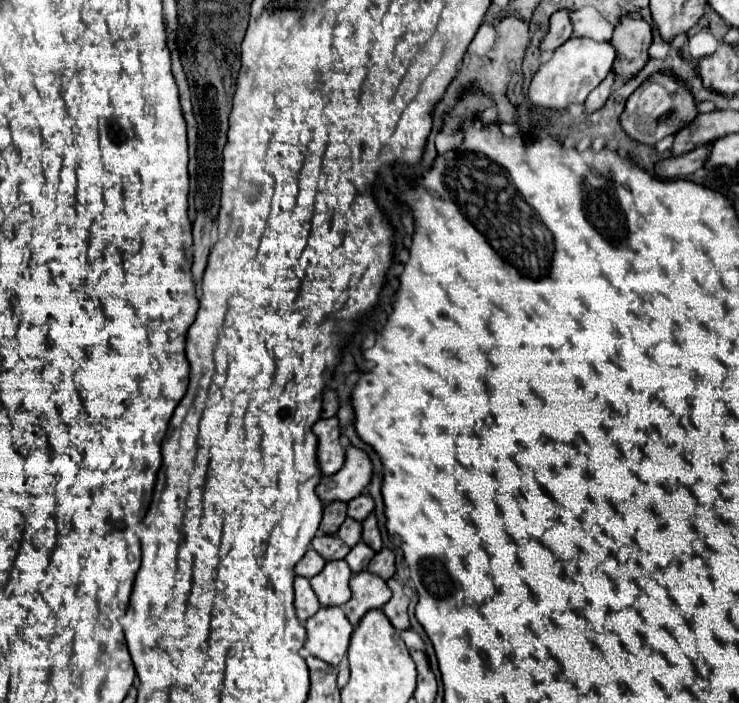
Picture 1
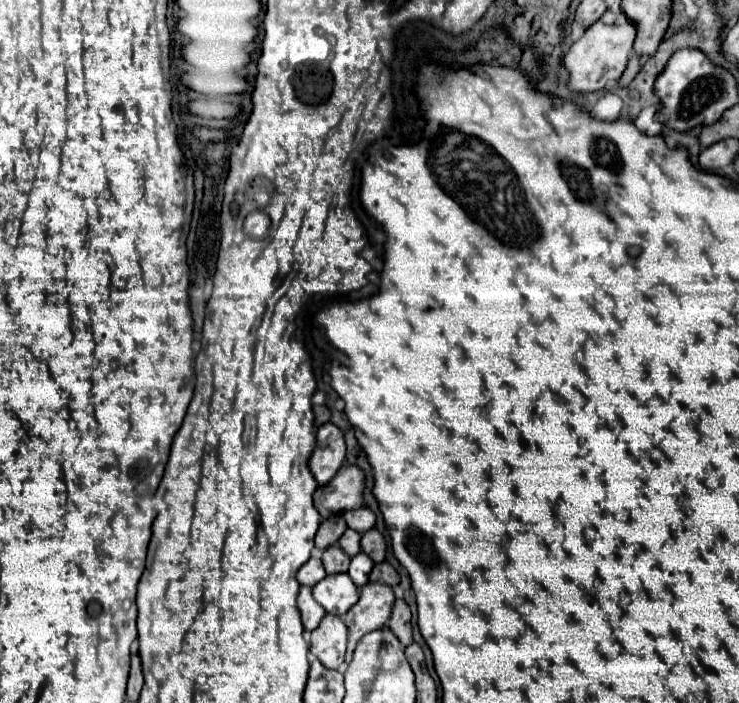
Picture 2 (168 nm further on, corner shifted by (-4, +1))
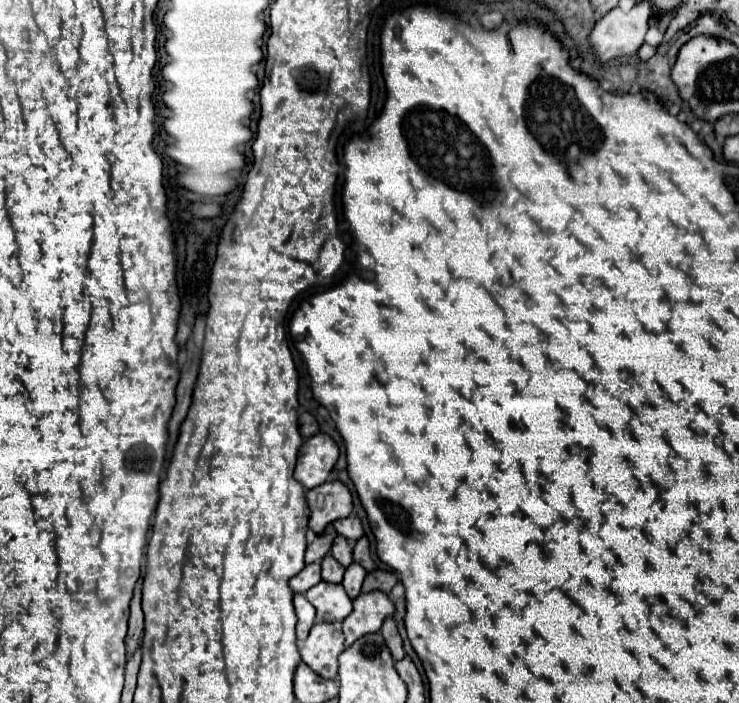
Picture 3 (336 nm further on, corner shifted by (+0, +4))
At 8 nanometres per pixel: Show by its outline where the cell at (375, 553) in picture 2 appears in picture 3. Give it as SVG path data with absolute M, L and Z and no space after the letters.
M365 536L353 544L353 560L361 564L367 572L375 570L375 562L371 560L371 554L369 554L369 540Z

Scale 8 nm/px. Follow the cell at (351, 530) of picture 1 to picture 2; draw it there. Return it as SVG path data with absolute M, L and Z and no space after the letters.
M347 529L345 533L343 533L343 537L339 539L339 547L349 555L349 557L353 557L353 555L357 555L359 553L359 543L361 543L361 535L357 533L357 531L353 531L353 529Z

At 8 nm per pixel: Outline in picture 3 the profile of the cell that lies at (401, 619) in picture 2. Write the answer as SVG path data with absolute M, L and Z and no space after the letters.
M387 618L387 620L383 622L381 634L383 634L385 642L387 642L387 648L391 650L393 660L395 660L395 662L401 660L401 658L405 656L405 652L403 652L403 642L401 642L401 636L399 636L399 632L397 632L397 626L395 626L395 620L393 620L393 618Z

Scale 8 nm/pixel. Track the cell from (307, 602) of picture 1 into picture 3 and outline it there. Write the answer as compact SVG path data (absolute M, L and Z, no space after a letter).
M295 594L293 598L295 604L295 612L297 612L297 640L305 640L311 626L315 624L315 608L309 604L309 600L303 594Z

